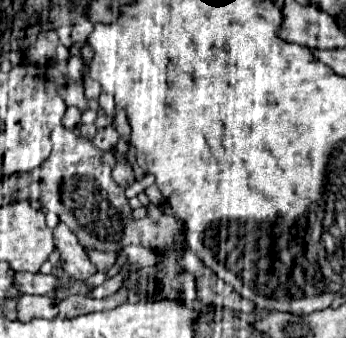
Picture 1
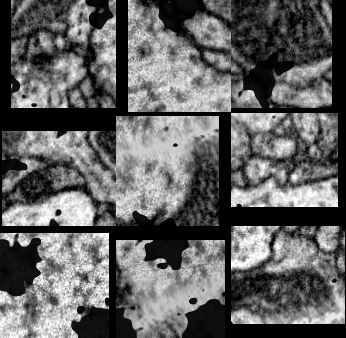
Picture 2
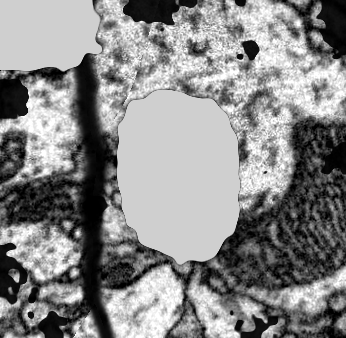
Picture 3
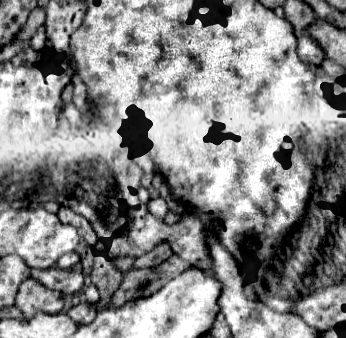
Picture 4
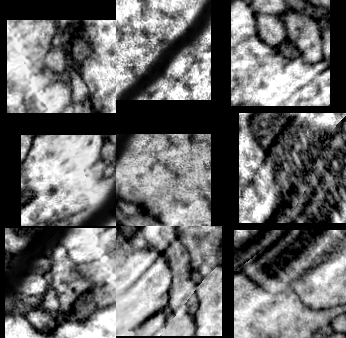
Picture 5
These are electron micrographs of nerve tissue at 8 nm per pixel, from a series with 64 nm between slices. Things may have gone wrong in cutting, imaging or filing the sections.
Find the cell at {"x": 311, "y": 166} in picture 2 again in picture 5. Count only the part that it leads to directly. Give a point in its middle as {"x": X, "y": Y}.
{"x": 41, "y": 320}

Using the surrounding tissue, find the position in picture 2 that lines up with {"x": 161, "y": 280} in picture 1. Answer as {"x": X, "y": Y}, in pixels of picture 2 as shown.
{"x": 57, "y": 182}

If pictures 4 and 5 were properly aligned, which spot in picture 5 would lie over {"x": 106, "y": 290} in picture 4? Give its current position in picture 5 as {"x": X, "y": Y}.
{"x": 67, "y": 295}

